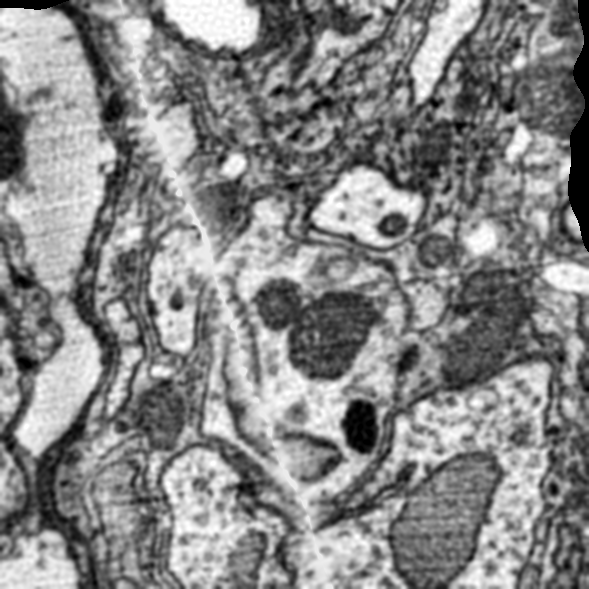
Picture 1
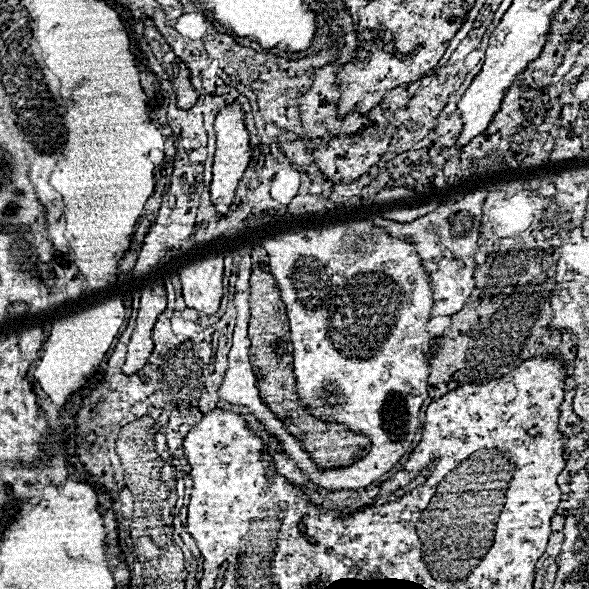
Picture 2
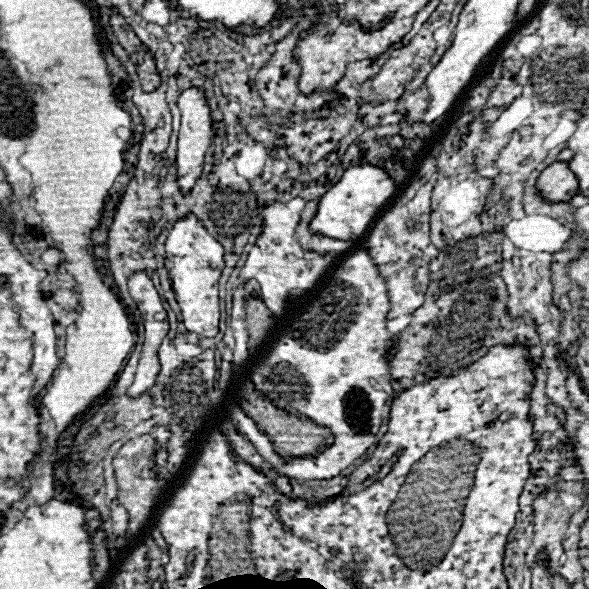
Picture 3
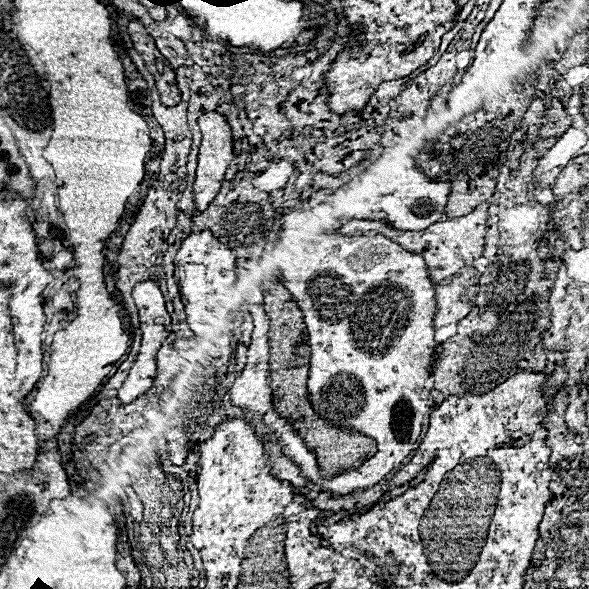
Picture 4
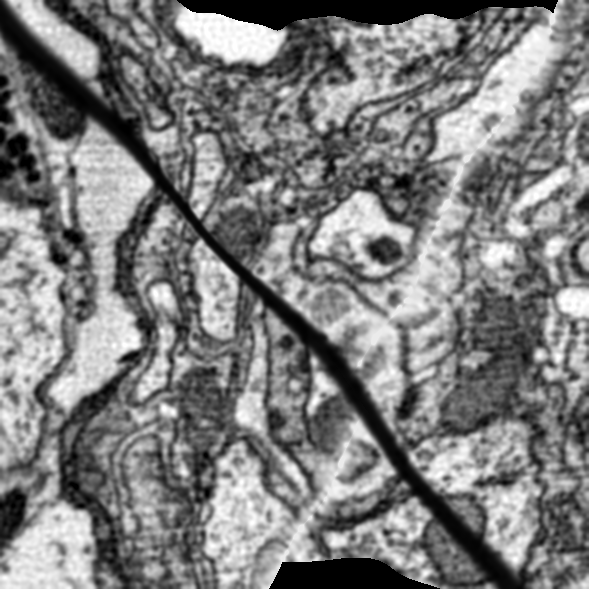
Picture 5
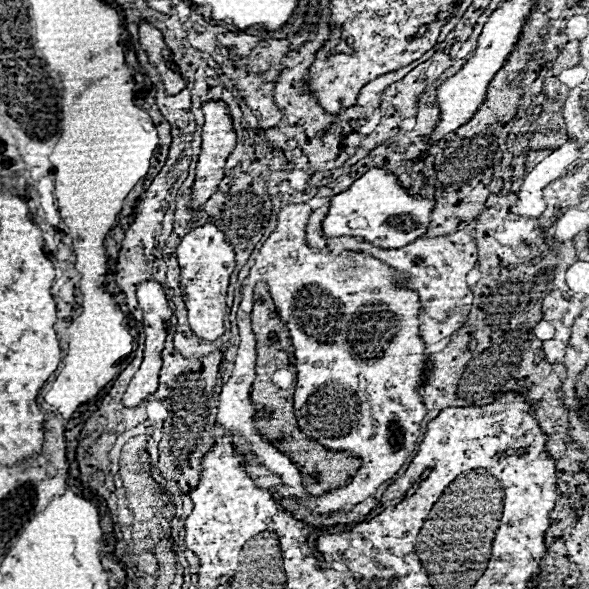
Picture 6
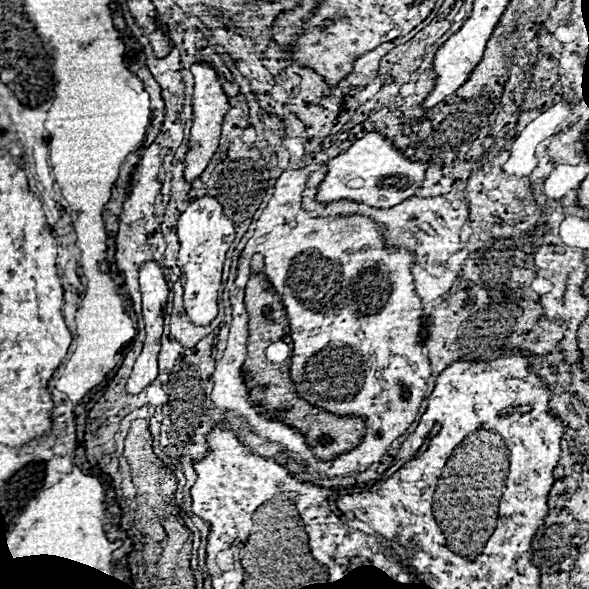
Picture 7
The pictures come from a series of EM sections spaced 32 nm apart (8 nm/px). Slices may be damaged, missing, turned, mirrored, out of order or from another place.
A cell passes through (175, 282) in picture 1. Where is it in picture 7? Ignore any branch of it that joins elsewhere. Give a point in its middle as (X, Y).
(204, 238)

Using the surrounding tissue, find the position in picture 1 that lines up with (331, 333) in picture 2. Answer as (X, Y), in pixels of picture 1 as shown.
(297, 353)

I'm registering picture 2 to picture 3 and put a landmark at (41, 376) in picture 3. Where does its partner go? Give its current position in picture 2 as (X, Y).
(30, 350)

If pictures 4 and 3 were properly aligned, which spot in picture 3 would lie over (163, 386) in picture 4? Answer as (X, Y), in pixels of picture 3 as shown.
(166, 383)

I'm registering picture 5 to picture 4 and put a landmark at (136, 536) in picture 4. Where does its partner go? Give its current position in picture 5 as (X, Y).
(129, 552)

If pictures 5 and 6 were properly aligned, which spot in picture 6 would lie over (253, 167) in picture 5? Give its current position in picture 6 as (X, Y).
(263, 143)

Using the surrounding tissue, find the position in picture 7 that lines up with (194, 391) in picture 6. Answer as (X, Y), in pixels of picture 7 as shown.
(189, 374)

